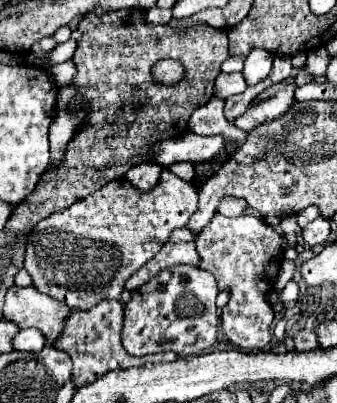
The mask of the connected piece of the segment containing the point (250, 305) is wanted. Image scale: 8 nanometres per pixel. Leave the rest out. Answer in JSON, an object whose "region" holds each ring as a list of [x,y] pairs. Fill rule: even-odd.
{"region":[[[214,214],[212,222],[200,232],[200,236],[196,236],[196,250],[202,258],[200,268],[208,270],[216,278],[218,289],[230,288],[230,300],[222,308],[220,318],[222,332],[240,348],[262,350],[272,338],[270,326],[275,317],[272,305],[264,298],[268,294],[264,290],[272,288],[274,278],[278,276],[284,238],[256,216],[242,214],[238,218],[226,218]]]}

